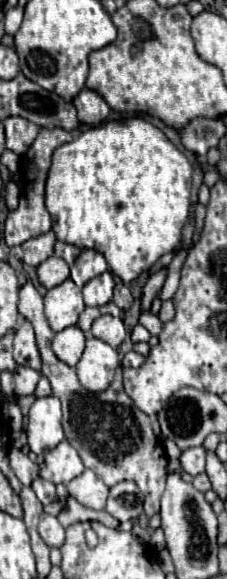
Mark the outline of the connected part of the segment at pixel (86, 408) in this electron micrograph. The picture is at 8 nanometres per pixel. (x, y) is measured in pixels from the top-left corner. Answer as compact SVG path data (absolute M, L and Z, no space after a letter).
M31 279L19 289L19 313L33 325L37 335L37 347L43 359L41 373L51 381L53 395L63 403L63 431L67 441L77 449L83 465L95 471L107 487L113 487L119 481L135 481L139 489L145 493L145 515L153 517L159 513L159 499L165 489L167 479L167 455L163 443L155 437L151 429L151 419L135 409L133 401L123 391L121 383L121 367L115 373L109 389L101 393L91 393L81 387L75 369L65 365L51 351L53 331L43 313L43 297L37 293Z

